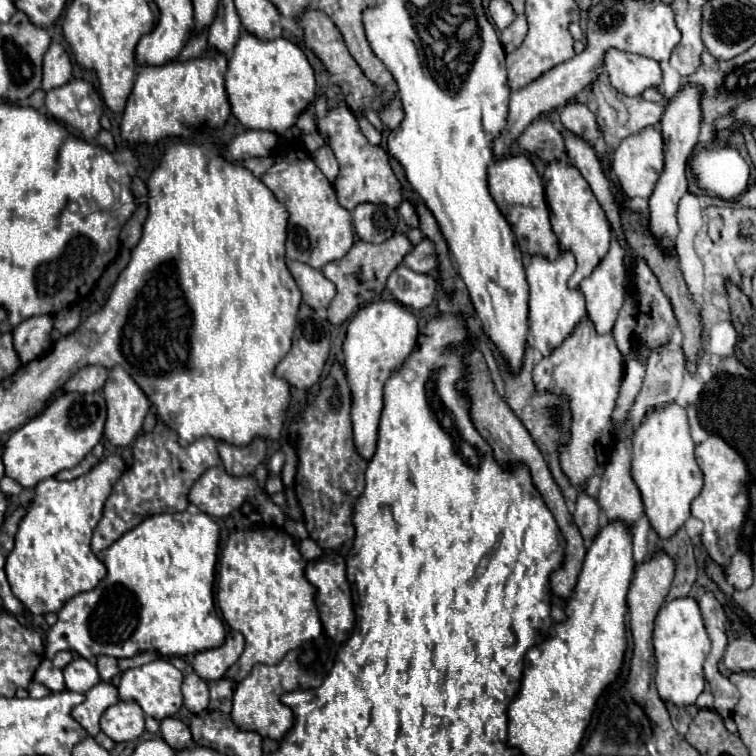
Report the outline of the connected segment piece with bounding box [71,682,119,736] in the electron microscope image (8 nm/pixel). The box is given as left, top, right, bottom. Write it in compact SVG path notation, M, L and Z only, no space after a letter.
M99 682L95 688L85 692L83 704L75 706L71 716L87 730L87 734L97 736L99 734L99 718L101 714L119 700L117 688L109 682Z

